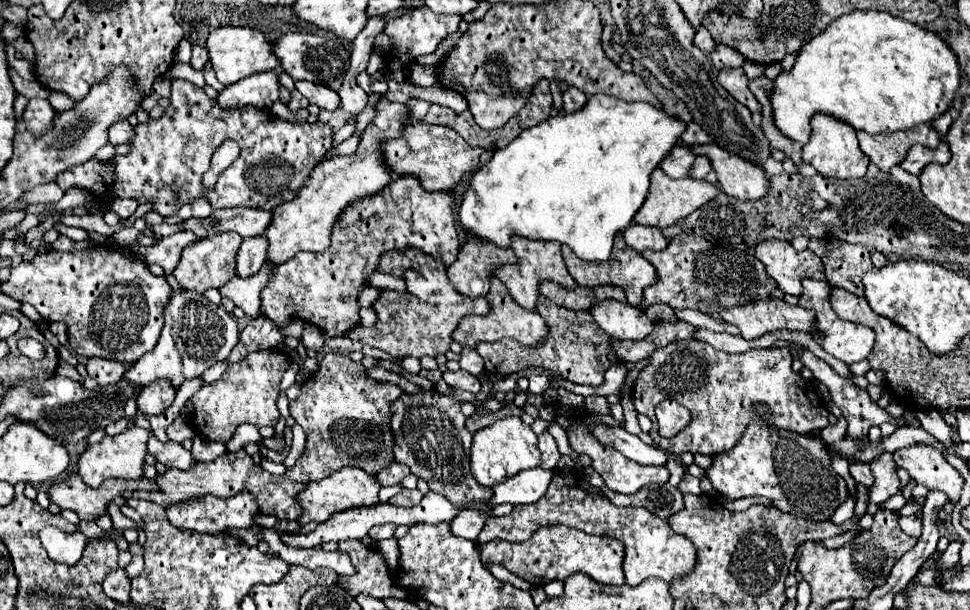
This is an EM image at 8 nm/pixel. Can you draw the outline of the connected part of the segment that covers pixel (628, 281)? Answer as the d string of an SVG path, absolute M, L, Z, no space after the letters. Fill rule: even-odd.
M618 233L616 239L614 239L614 249L612 249L612 257L604 263L590 263L590 261L580 261L572 249L568 249L568 245L562 247L562 255L564 255L564 261L566 261L566 267L570 271L570 275L576 279L576 283L580 287L598 287L598 285L618 285L626 291L628 295L628 303L630 305L640 305L642 301L642 291L644 287L648 285L654 285L658 281L658 273L654 269L654 265L650 261L646 261L638 251L630 249L624 241L624 235Z

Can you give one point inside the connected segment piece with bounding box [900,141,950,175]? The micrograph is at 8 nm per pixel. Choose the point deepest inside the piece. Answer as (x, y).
(918, 157)

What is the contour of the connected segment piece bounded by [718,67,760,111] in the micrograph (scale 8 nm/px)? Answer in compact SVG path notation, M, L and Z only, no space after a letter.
M722 69L718 73L718 83L742 105L746 105L750 111L760 111L760 103L754 99L754 95L748 89L748 77L744 69Z

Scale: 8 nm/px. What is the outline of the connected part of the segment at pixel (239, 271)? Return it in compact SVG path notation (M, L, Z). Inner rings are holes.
M264 237L244 239L236 255L236 275L242 279L254 277L264 265L266 251L268 251L268 241Z

